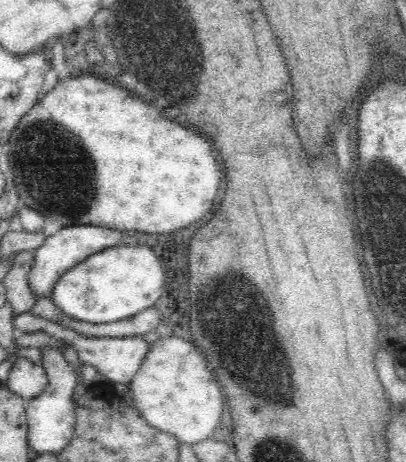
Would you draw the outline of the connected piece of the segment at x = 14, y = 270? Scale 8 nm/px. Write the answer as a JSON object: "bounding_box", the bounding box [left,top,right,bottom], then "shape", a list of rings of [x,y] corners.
{"bounding_box":[3,252,36,315],"shape":[[[19,252],[14,258],[14,265],[3,279],[7,291],[7,304],[12,307],[14,315],[30,312],[34,307],[36,299],[28,283],[33,263],[34,253]]]}

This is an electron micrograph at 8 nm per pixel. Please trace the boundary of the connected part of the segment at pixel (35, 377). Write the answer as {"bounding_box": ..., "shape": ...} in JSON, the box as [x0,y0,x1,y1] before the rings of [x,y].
{"bounding_box":[7,357,48,402],"shape":[[[18,357],[13,364],[13,367],[9,371],[9,377],[7,380],[7,389],[18,396],[22,396],[24,402],[30,402],[36,399],[37,396],[48,385],[48,377],[44,367],[42,365],[35,365],[24,357]]]}

